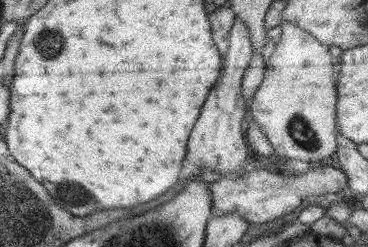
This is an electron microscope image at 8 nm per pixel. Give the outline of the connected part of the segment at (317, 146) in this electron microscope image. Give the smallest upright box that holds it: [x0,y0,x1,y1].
[248,20,337,164]

